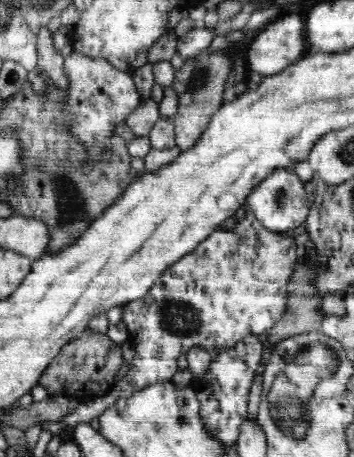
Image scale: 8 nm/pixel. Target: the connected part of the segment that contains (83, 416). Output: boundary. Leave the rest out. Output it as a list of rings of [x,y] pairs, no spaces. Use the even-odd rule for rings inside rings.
[[[250,212],[244,220],[238,224],[236,221],[231,222],[230,232],[224,232],[224,227],[228,227],[228,224],[217,228],[216,232],[212,232],[206,240],[198,243],[194,250],[190,251],[186,256],[183,256],[180,260],[177,260],[172,266],[169,266],[150,287],[150,290],[143,295],[142,298],[136,301],[128,302],[122,307],[122,320],[124,320],[124,327],[127,332],[132,332],[129,336],[134,336],[134,348],[136,348],[136,356],[133,357],[132,362],[138,362],[138,364],[131,364],[129,370],[126,371],[126,375],[122,377],[121,381],[115,384],[114,388],[109,391],[109,394],[94,399],[94,402],[87,406],[84,402],[72,411],[68,416],[64,416],[61,423],[64,423],[67,428],[67,433],[70,434],[72,428],[76,427],[79,423],[90,423],[93,418],[103,414],[104,410],[113,406],[118,400],[124,398],[132,398],[136,394],[140,393],[144,389],[148,389],[148,386],[152,384],[166,384],[173,378],[175,372],[178,369],[178,356],[180,352],[189,352],[192,348],[202,348],[210,351],[210,348],[218,348],[218,350],[232,349],[237,342],[244,340],[245,337],[249,337],[252,334],[261,335],[262,333],[270,330],[280,317],[285,313],[286,303],[288,298],[288,280],[292,276],[292,272],[295,271],[297,261],[300,260],[296,256],[296,240],[292,233],[274,232],[266,228],[255,216],[253,212]]]

